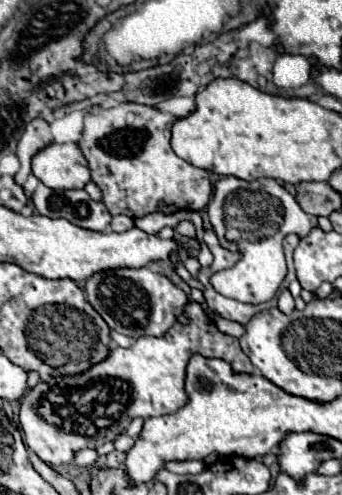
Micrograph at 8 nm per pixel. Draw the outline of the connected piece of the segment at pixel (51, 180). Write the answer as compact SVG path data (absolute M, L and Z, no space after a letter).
M51 143L33 159L33 175L49 189L83 189L91 183L91 169L77 143Z

